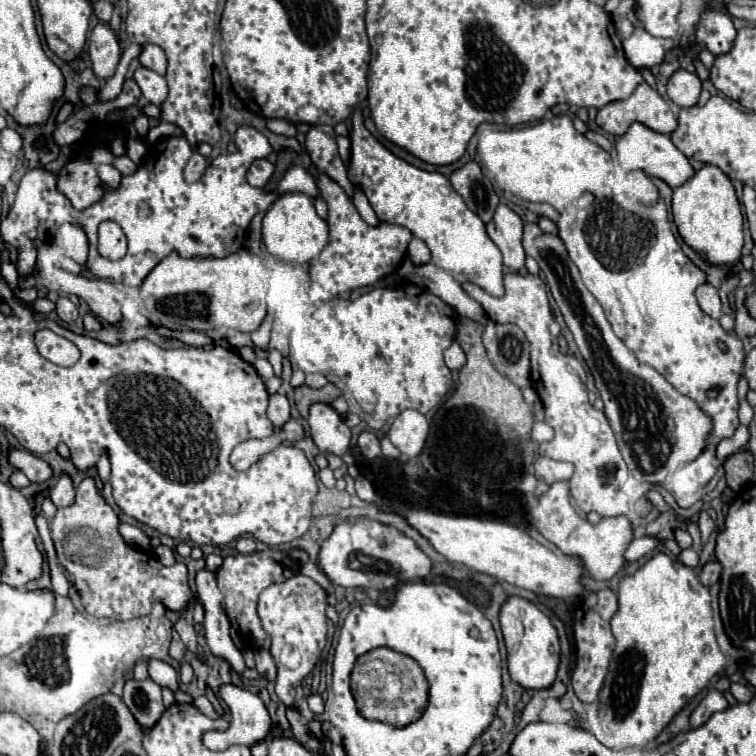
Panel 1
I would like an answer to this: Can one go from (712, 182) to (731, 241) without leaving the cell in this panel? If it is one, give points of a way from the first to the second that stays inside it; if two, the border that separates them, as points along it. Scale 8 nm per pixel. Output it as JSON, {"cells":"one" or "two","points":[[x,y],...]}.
{"cells":"one","points":[[719,210]]}

